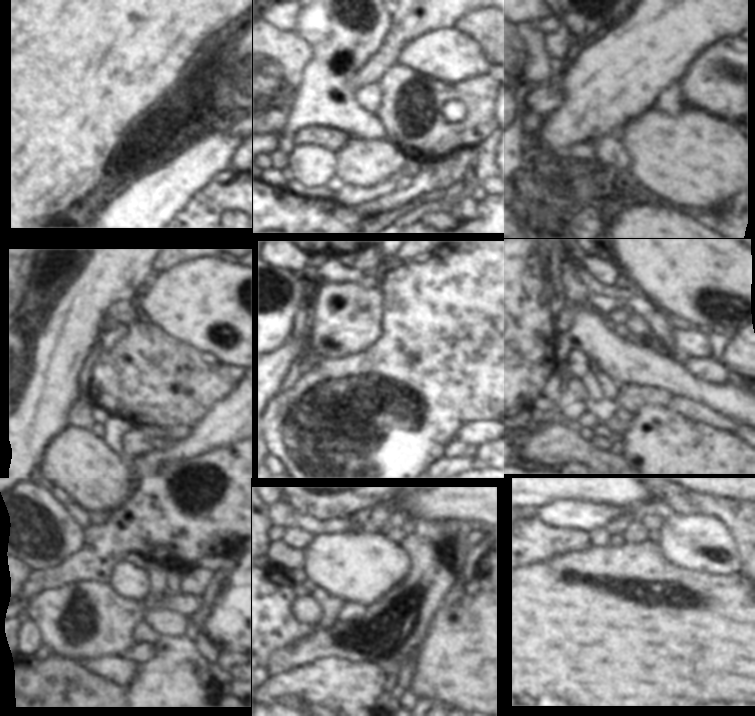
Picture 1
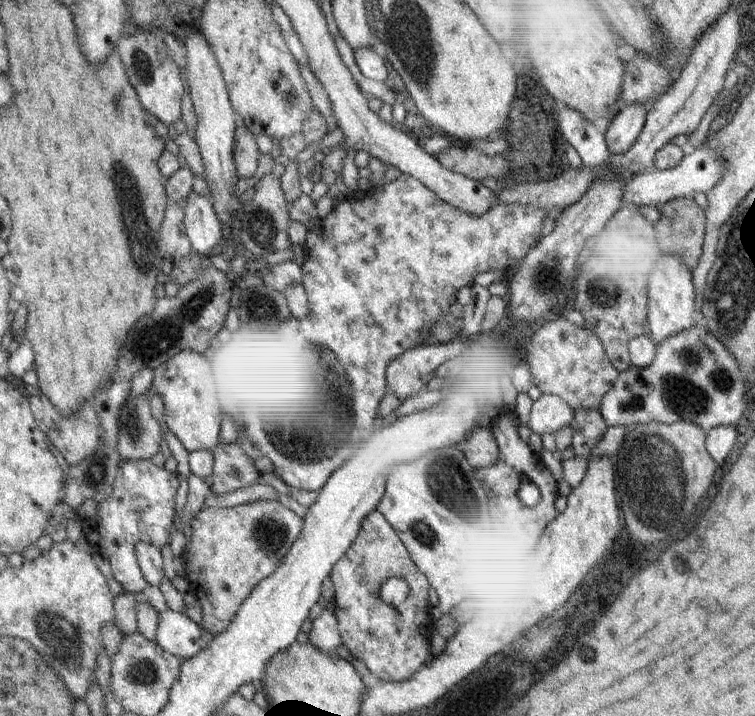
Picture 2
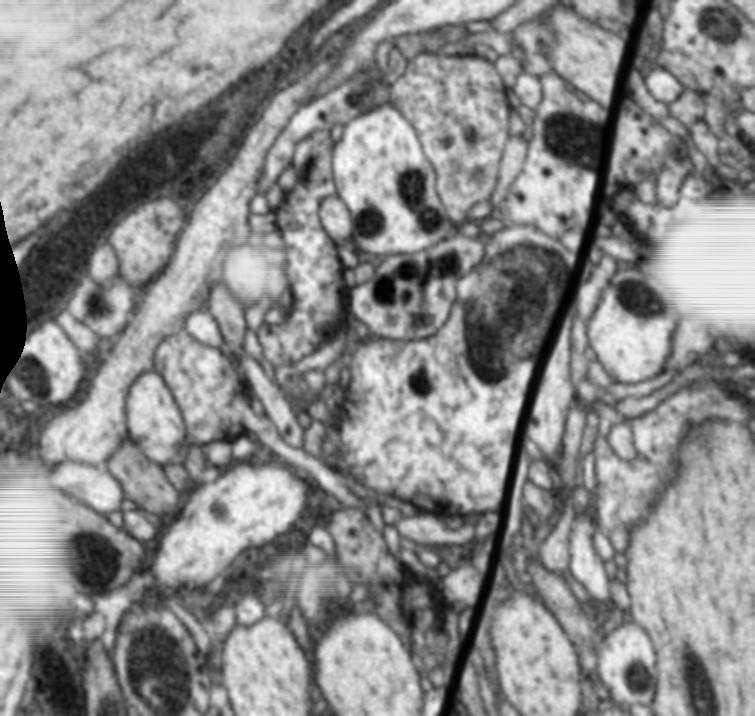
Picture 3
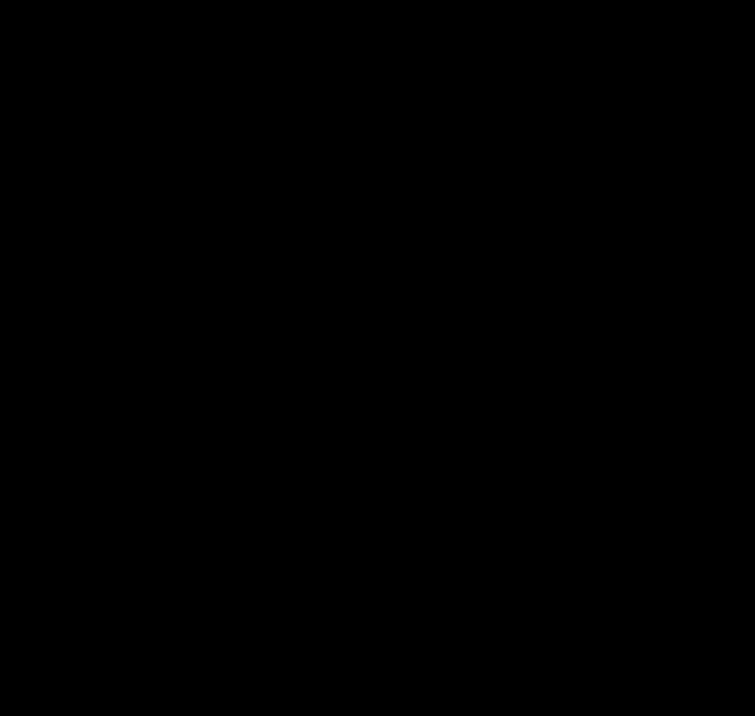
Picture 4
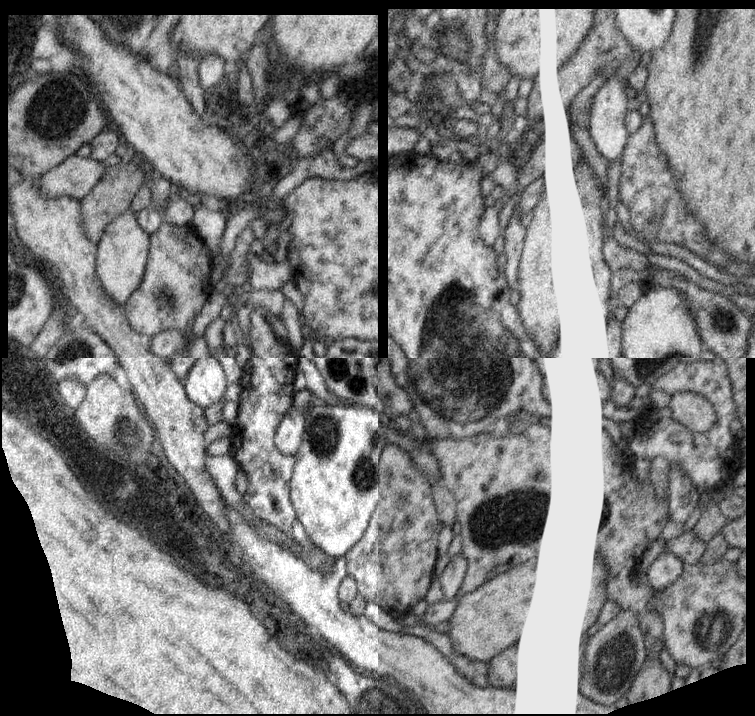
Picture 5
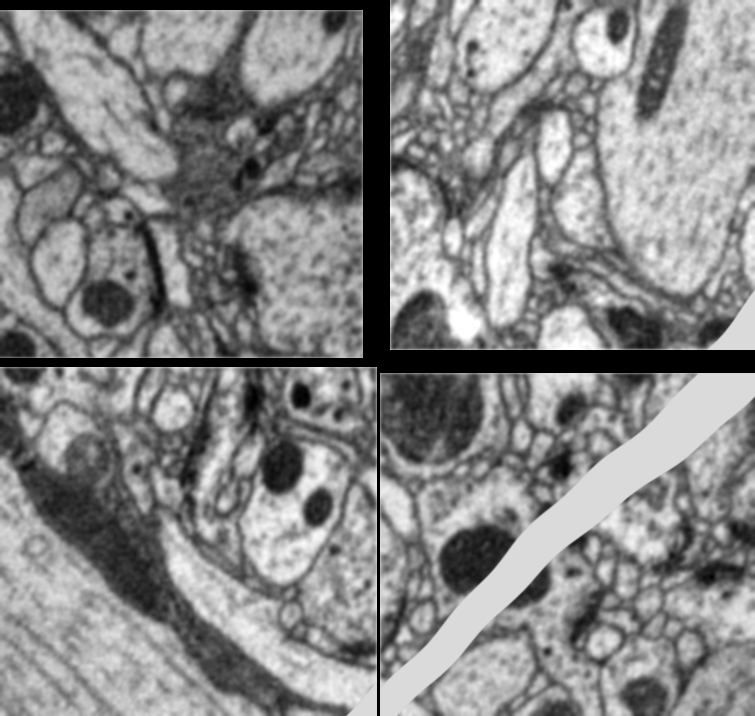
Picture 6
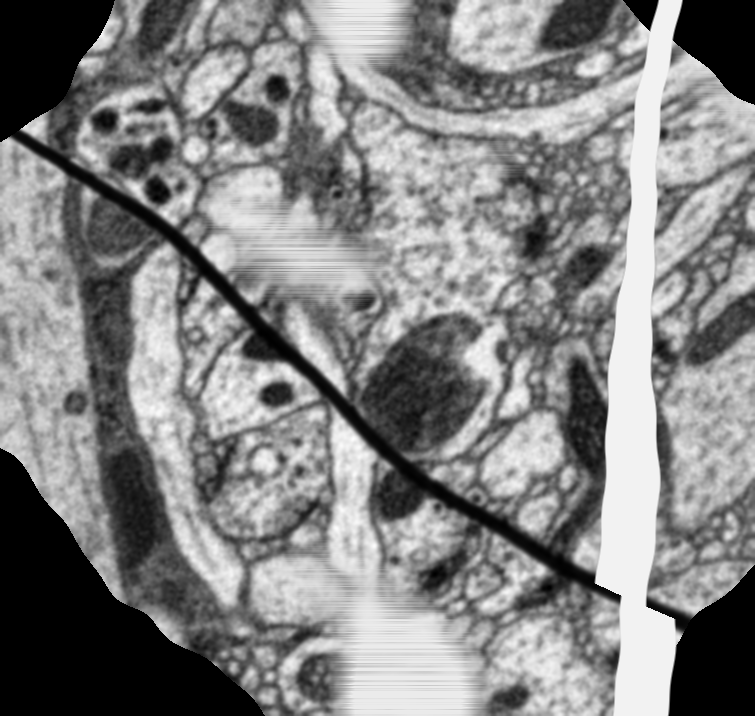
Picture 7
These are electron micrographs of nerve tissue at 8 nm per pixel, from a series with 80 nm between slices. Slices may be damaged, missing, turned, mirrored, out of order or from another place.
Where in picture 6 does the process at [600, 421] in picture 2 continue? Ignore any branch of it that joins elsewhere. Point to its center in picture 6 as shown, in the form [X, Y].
[155, 377]

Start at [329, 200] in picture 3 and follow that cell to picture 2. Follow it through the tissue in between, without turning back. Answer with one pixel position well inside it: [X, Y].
[480, 448]

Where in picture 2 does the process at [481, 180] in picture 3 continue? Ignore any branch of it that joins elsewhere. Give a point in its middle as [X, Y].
[394, 643]

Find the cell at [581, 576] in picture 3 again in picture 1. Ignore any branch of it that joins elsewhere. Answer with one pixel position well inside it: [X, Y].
[582, 515]

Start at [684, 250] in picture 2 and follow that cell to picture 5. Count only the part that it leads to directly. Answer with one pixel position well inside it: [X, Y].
[115, 192]

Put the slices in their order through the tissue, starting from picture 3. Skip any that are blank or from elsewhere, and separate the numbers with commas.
3, 5, 6, 1, 7, 2

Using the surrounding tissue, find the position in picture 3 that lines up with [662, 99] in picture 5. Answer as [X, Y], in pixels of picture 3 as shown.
[638, 566]

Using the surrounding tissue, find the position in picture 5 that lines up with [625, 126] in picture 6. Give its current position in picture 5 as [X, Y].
[675, 104]

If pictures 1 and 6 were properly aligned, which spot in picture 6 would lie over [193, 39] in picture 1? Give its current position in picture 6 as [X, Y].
[44, 529]

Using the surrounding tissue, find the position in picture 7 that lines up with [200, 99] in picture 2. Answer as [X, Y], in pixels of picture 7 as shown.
[731, 198]

